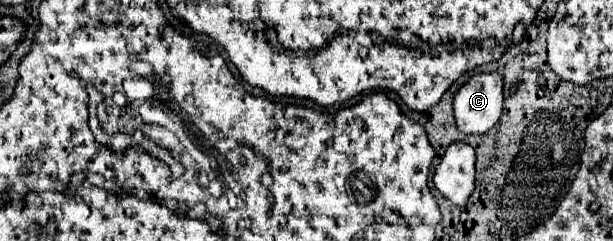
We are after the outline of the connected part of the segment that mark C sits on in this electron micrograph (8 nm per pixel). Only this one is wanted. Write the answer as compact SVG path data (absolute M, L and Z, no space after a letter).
M499 73L473 75L455 95L455 123L465 135L487 133L503 113L503 79Z

